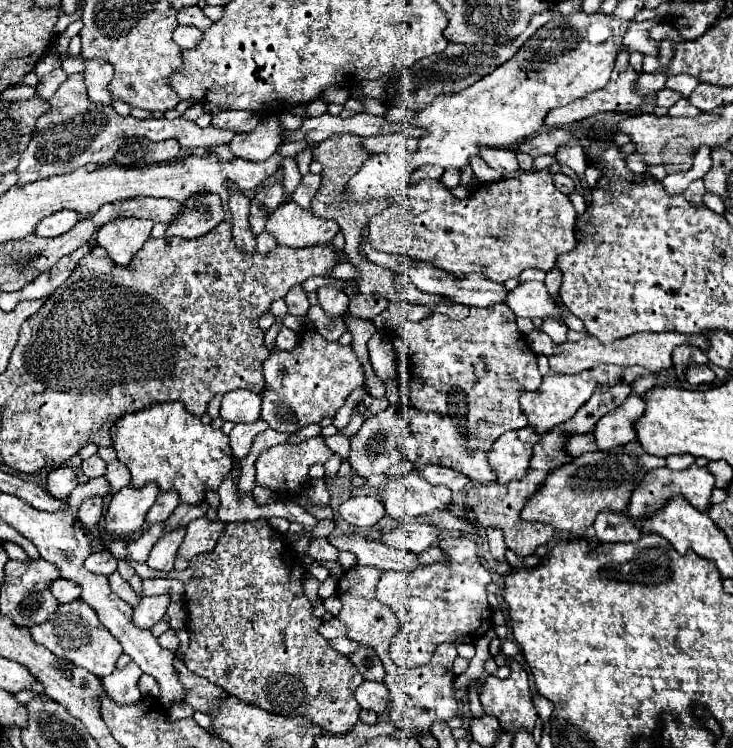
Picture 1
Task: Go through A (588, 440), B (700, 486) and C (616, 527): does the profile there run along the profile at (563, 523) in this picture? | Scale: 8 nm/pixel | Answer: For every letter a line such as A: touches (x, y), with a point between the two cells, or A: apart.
A: touches (585, 452)
B: touches (639, 483)
C: touches (606, 510)

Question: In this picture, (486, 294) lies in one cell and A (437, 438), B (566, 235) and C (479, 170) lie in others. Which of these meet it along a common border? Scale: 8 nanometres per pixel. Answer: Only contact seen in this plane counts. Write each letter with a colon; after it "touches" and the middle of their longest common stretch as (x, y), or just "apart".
A: touches (488, 306)
B: touches (464, 276)
C: apart

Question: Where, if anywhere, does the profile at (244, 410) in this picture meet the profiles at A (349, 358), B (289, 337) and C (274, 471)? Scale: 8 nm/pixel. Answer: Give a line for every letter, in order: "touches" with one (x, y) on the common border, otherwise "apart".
A: touches (260, 405)
B: apart
C: apart

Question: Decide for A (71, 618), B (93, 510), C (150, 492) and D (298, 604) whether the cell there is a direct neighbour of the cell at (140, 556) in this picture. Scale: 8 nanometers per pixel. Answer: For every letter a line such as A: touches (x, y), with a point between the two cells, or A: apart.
A: apart
B: apart
C: touches (136, 538)
D: touches (135, 560)

